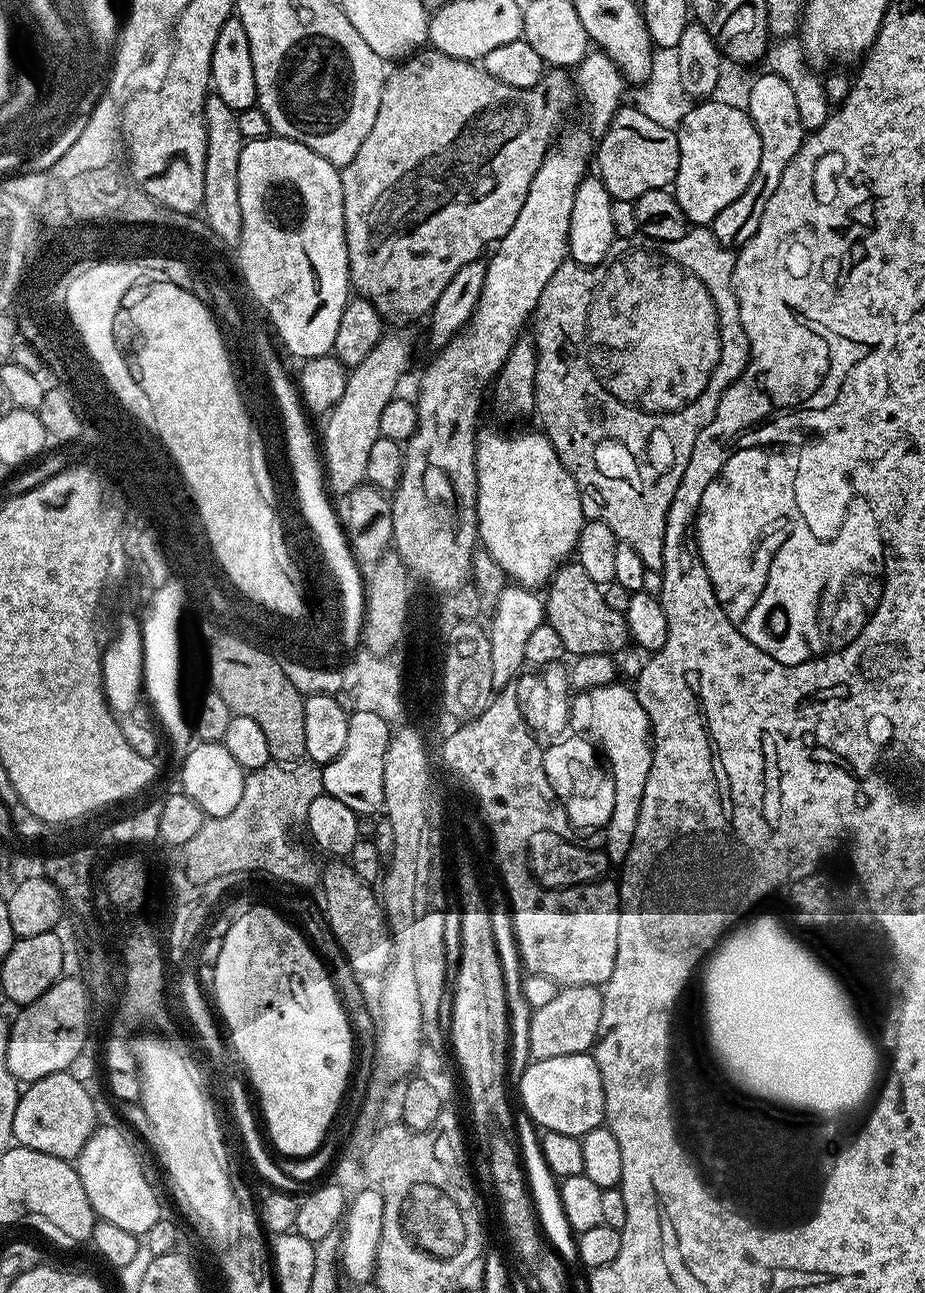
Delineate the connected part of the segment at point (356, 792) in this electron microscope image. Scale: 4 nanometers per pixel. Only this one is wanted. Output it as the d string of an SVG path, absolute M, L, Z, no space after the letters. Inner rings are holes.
M359 711L349 715L346 746L338 758L323 765L322 782L327 795L338 798L338 802L346 802L357 816L370 816L379 813L384 806L382 770L386 766L386 750L393 729L376 712Z

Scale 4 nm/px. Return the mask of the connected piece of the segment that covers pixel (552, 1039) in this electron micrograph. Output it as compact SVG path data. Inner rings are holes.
M564 986L546 1006L535 1009L529 1020L529 1054L532 1060L591 1053L600 1035L603 991L597 986Z

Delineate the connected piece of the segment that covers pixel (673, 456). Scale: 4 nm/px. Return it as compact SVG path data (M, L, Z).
M580 392L580 414L582 416L539 416L538 424L554 446L562 466L574 478L580 491L580 501L585 517L601 520L614 530L617 541L634 546L638 558L650 570L663 573L664 543L666 542L666 514L670 502L674 502L674 490L682 482L686 462L694 444L688 448L676 448L676 444L660 442L656 450L674 450L668 456L650 456L650 440L646 438L604 438L606 420L598 416L610 416L600 396Z

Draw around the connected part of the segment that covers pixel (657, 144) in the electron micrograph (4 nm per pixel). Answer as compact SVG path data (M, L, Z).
M621 106L595 145L594 168L613 200L635 202L646 190L668 188L675 181L679 157L675 131L658 126L633 106Z

